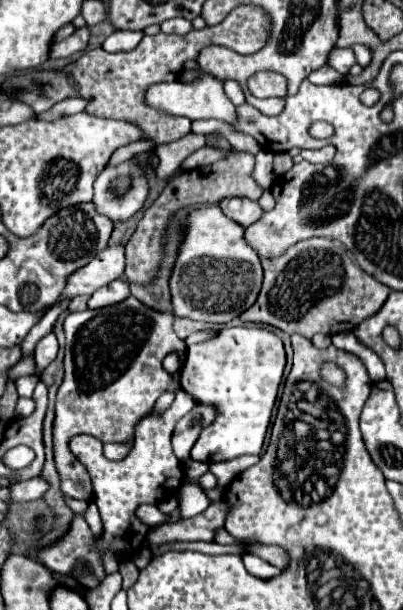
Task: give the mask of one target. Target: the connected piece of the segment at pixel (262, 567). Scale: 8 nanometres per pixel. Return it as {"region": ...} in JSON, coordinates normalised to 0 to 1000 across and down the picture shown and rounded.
{"region":[[[608,907],[603,910],[603,923],[608,923],[608,933],[633,943],[633,946],[648,946],[648,949],[672,949],[672,946],[687,946],[697,939],[697,933],[687,933],[682,926],[663,923],[658,916],[628,910],[628,907]]]}

